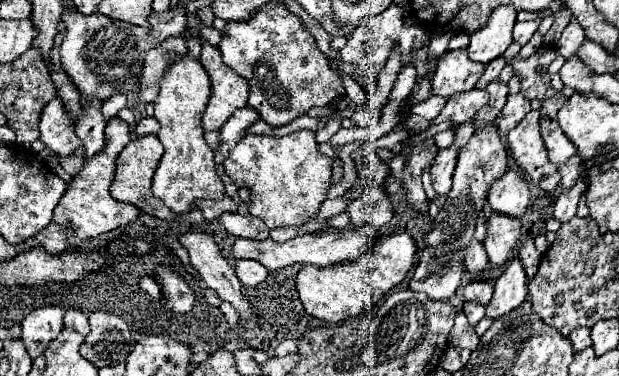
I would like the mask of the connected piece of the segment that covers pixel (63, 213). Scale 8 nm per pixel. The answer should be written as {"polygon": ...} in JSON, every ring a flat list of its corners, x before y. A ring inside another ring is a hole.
{"polygon":[[117,116,111,118,105,128,105,150,99,152,97,156,93,156,91,160,85,160,81,172,69,182,67,192,55,206,53,220,37,236,19,244,19,252,41,246,47,252,51,252,53,256,59,256,67,250,77,250,85,240,97,238,105,232,111,232,129,222,135,222,141,214,141,208,137,208,135,204,127,204,127,202,115,202,109,194,109,186,111,186,113,174,115,174,115,158,129,142,131,142,131,130,129,130,127,122,123,122]]}

